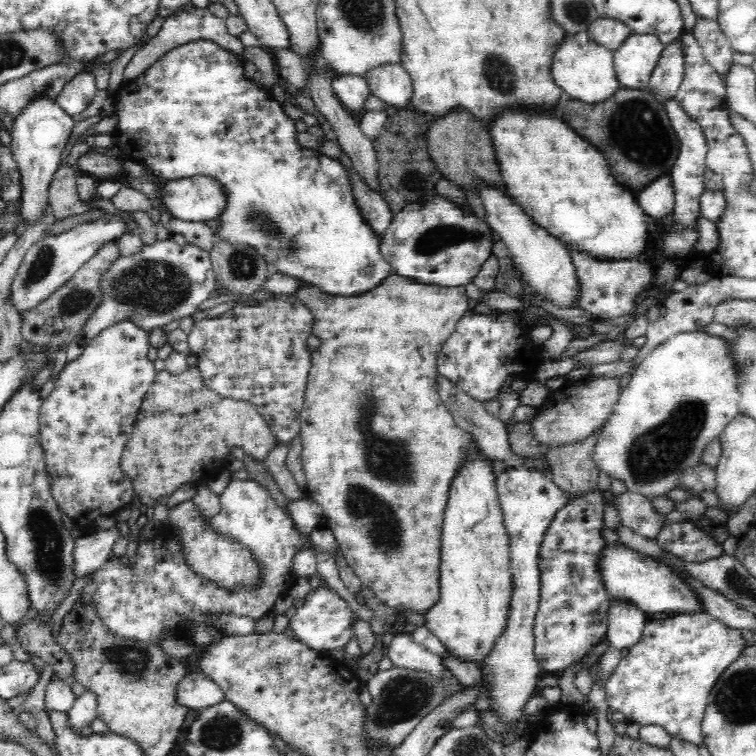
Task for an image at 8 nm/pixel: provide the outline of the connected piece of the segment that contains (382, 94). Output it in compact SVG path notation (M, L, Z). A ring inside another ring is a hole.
M398 63L383 64L365 74L372 96L394 110L411 108L414 85L407 70Z

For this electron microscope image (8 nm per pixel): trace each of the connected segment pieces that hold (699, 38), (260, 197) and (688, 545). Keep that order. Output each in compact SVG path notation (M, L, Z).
M696 16L696 22L690 33L703 50L705 59L724 77L726 70L732 64L733 48L726 35L720 30L717 20Z
M200 39L194 40L194 42L186 42L186 44L180 44L172 50L168 50L164 56L158 58L152 66L148 66L134 80L121 83L112 96L114 111L111 116L118 117L118 124L114 131L115 146L118 147L120 154L126 160L143 165L148 174L160 184L200 176L217 180L224 187L226 206L222 210L222 214L218 218L214 218L218 220L215 228L216 232L213 232L214 240L225 240L226 243L237 243L239 246L252 246L258 251L258 254L262 255L262 258L265 258L270 270L293 276L303 282L317 286L322 292L331 295L336 294L340 297L353 297L356 294L368 293L390 274L391 264L381 253L380 240L378 240L372 228L368 226L359 206L356 204L348 169L339 160L330 158L316 149L306 150L306 148L298 145L295 121L285 113L283 104L276 101L270 89L244 76L244 59L242 57L233 54L229 50L224 50L211 40Z
M690 521L664 525L657 536L657 543L675 554L684 562L702 562L716 558L722 552L722 545L712 541L710 535Z

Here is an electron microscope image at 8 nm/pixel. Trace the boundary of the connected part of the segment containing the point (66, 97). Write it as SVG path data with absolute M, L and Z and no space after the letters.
M83 71L63 86L57 103L65 114L73 119L81 119L81 114L94 99L96 90L98 87L95 85L93 73Z

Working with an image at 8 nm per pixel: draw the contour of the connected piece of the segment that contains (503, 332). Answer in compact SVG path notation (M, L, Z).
M526 308L524 310L498 311L498 313L475 313L468 309L457 322L454 332L446 339L439 348L437 358L437 371L439 374L452 382L456 387L463 390L466 395L480 402L496 399L499 390L504 384L512 380L521 379L530 382L534 380L535 368L542 360L539 346L530 338L533 327L526 321Z

